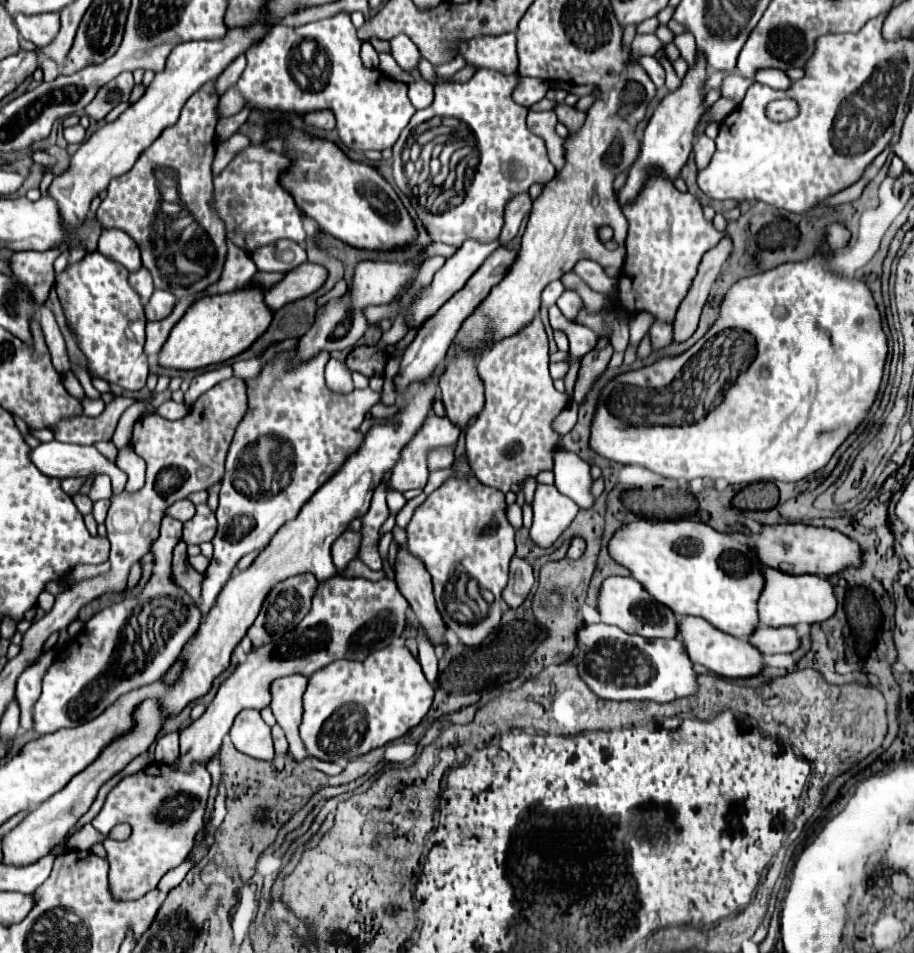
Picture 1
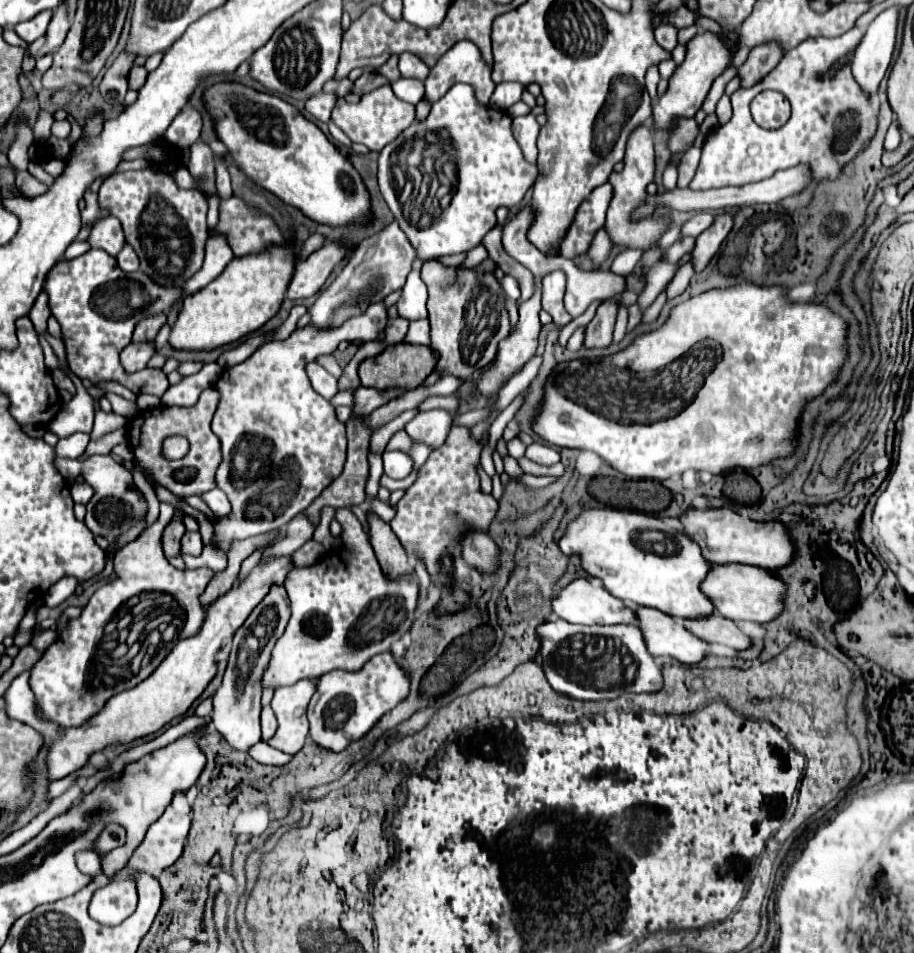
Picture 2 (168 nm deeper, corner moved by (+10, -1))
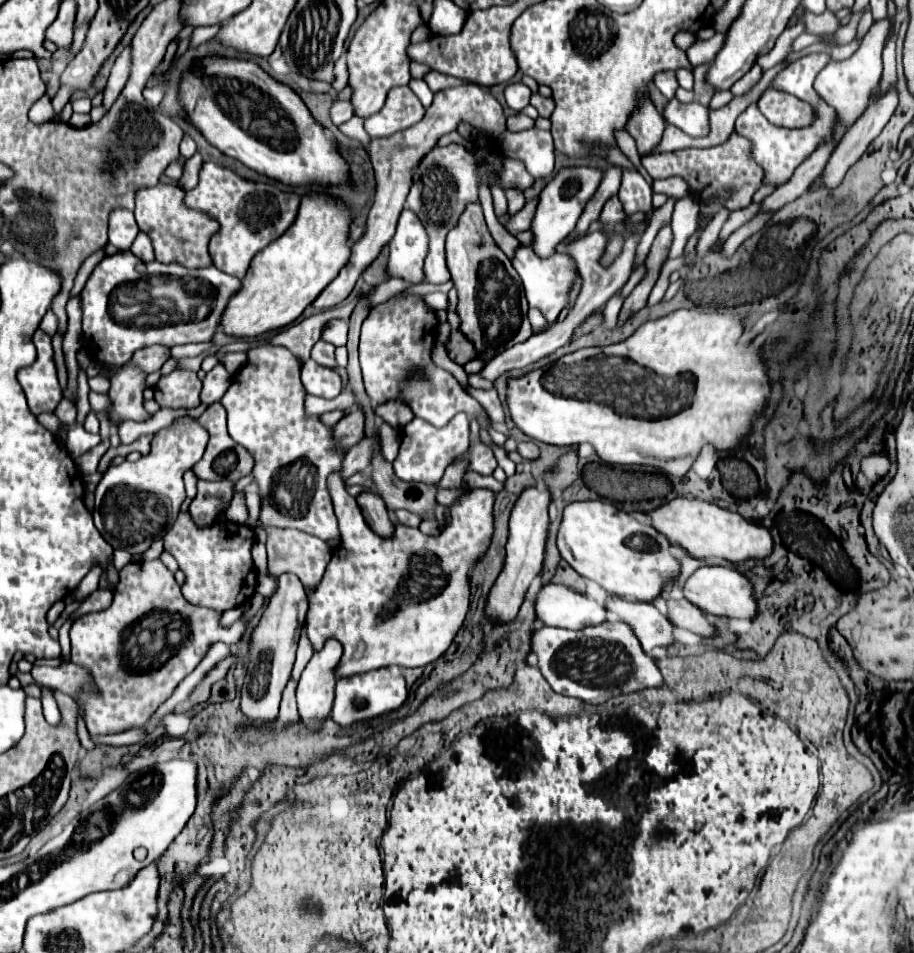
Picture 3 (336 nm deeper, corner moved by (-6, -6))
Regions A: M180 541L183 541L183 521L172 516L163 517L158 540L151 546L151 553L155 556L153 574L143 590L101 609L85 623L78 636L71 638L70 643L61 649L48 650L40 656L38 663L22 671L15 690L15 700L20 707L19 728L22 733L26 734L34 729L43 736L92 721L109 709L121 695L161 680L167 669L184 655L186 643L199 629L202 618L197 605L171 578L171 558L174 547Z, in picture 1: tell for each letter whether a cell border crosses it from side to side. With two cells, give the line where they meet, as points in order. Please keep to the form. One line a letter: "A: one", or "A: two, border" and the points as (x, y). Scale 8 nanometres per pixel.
A: two, border (58, 649), (41, 677), (40, 693), (32, 706), (33, 728)

